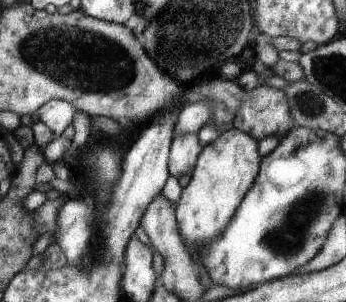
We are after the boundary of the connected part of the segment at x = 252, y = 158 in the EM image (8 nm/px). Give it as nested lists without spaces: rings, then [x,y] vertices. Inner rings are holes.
[[[236,128],[223,131],[203,147],[176,207],[177,229],[188,243],[199,248],[208,246],[215,237],[221,237],[260,172],[259,162],[262,160],[257,148],[256,138]]]

